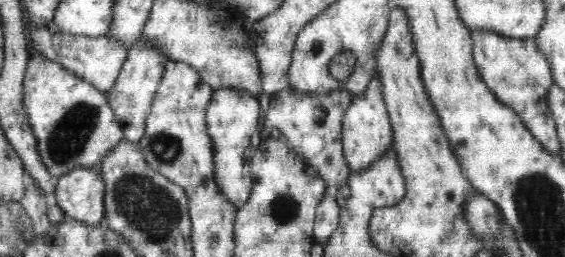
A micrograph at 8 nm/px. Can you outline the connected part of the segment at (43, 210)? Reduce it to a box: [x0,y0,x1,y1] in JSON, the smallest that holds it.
[20,169,53,237]

